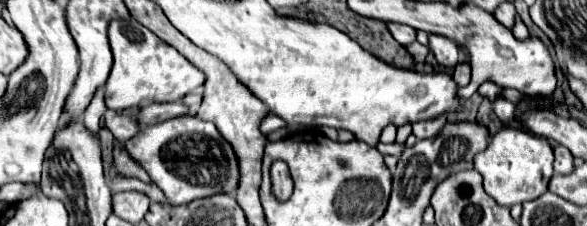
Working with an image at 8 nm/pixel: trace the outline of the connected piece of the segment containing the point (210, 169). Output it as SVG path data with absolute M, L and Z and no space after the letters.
M197 116L147 126L143 134L125 142L125 146L165 192L169 204L187 204L213 194L233 194L239 186L239 160L231 144L211 122L203 122Z

